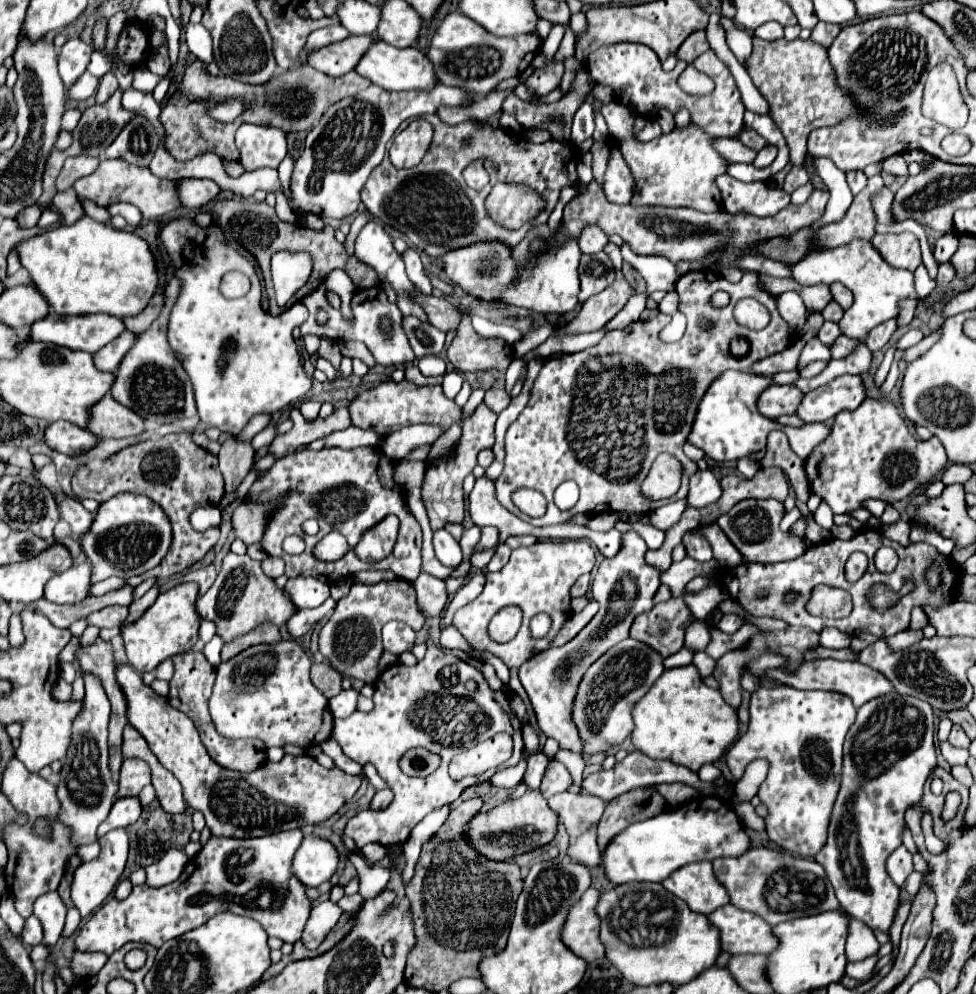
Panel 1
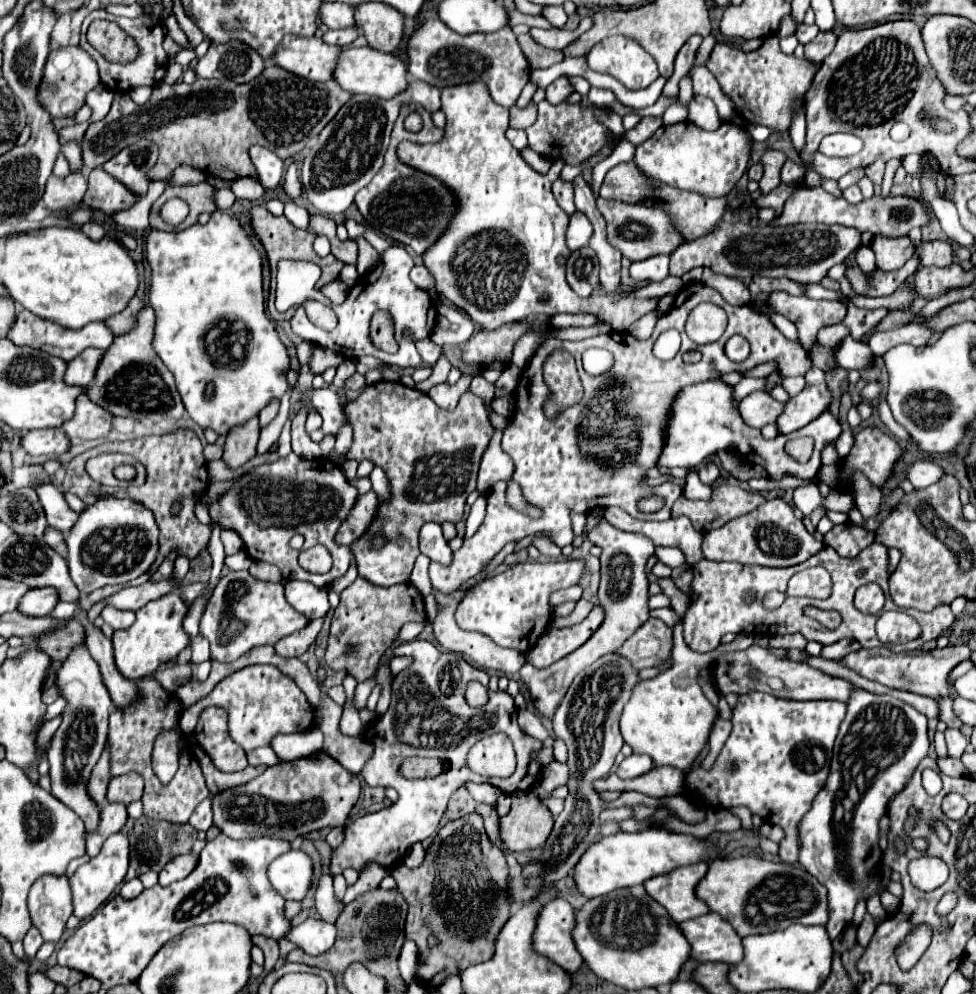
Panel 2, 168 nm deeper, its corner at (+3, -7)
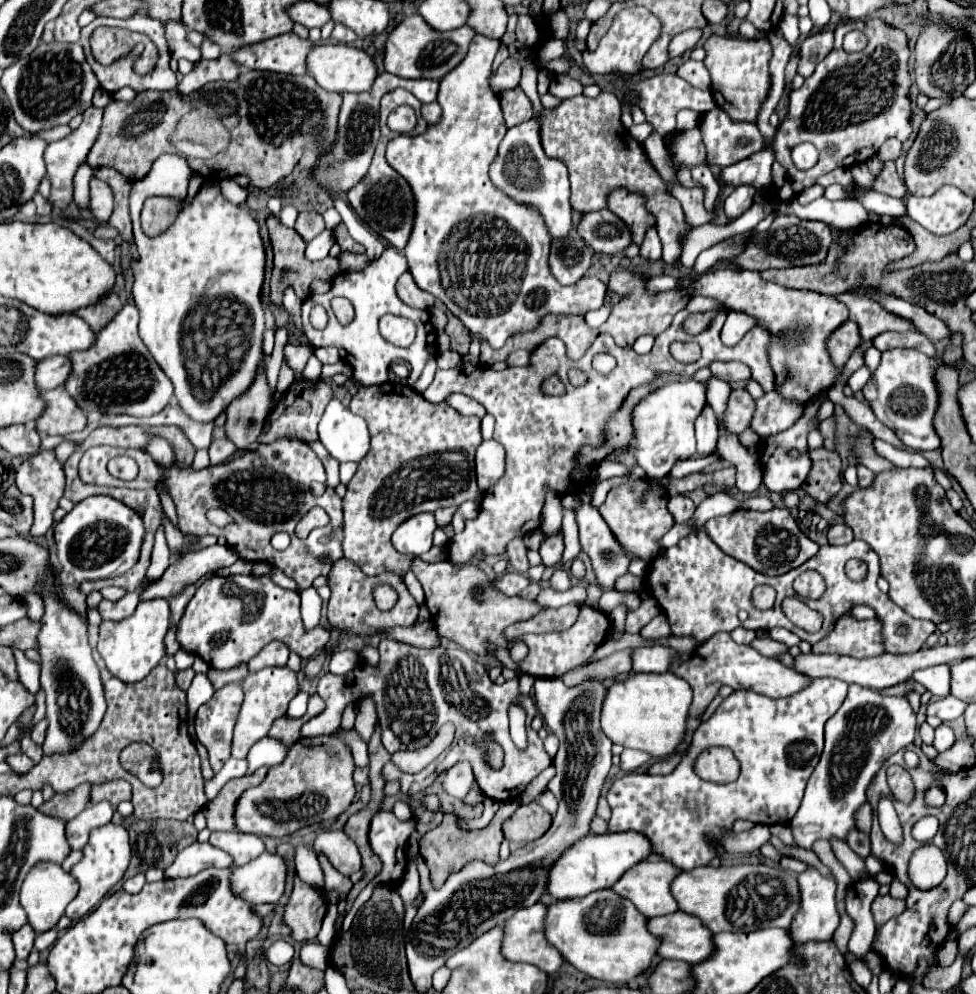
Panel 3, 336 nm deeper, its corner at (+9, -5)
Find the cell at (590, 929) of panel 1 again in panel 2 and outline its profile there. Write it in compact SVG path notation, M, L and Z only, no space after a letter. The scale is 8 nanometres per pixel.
M556 898L540 910L532 936L532 950L546 956L568 974L576 972L582 964L576 946L572 946L570 932L574 924L574 908L566 900Z

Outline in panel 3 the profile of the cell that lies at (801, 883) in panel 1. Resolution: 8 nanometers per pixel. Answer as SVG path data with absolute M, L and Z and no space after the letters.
M738 864L700 866L672 882L672 896L682 912L698 916L712 932L754 932L768 926L788 928L798 912L798 874L780 866Z

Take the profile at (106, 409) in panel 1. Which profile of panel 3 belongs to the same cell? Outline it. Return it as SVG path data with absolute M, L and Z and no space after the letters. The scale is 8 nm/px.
M58 386L54 390L48 390L42 394L46 398L46 412L38 418L36 428L40 432L41 445L40 450L51 450L56 446L42 446L44 436L70 436L72 432L82 432L86 428L86 416L70 400L70 394L66 392L64 386Z

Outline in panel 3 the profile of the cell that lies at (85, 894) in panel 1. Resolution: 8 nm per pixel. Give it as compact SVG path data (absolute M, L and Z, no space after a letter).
M106 824L102 828L96 828L90 834L90 842L86 844L86 848L82 850L84 858L70 870L70 874L78 880L80 884L80 892L78 896L68 904L66 908L66 916L70 920L80 920L84 918L124 876L128 864L130 864L130 840L128 840L128 832L124 826L116 826L116 824Z

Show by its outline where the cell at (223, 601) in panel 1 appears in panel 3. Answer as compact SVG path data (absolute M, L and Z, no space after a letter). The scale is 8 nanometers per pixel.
M230 576L204 580L194 598L188 602L178 626L180 646L190 654L198 654L210 666L222 670L238 666L240 662L248 662L272 640L284 642L290 650L298 652L306 660L324 648L328 638L330 632L322 626L304 632L300 618L300 594L276 586L268 576Z

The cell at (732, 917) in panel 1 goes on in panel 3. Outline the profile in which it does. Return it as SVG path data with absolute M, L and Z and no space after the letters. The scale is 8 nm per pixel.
M674 912L648 920L648 930L662 938L658 954L662 958L684 960L688 964L700 964L714 950L714 934L702 926L698 916L686 912Z

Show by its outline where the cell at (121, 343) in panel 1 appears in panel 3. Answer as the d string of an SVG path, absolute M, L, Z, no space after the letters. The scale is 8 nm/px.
M50 356L40 360L36 366L36 384L40 390L54 390L64 386L66 376L70 374L70 358L68 356Z

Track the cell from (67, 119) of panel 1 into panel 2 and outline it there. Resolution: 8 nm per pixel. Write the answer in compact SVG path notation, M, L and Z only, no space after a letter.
M68 142L68 146L62 146L62 154L66 156L72 172L82 170L82 150L80 150L80 146L76 142Z

